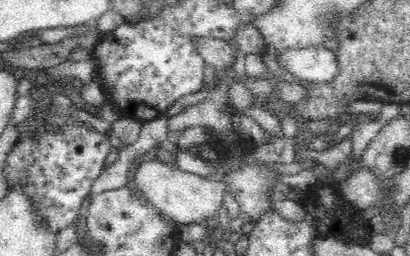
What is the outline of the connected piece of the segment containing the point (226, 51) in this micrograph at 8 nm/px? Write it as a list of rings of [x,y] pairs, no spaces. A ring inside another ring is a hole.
[[[196,37],[193,41],[197,54],[207,65],[215,69],[231,71],[235,64],[237,51],[227,40],[214,37]]]

